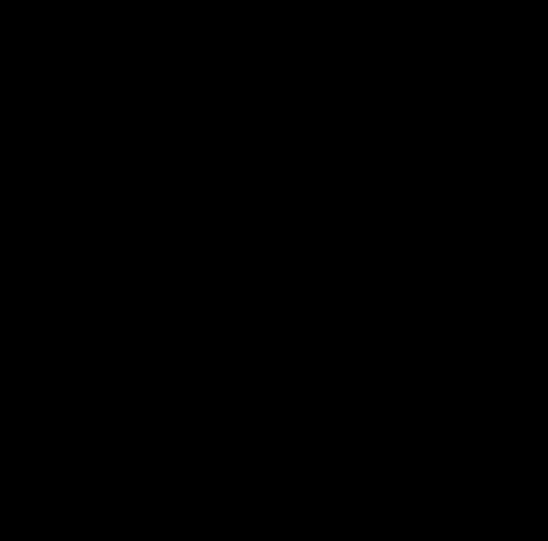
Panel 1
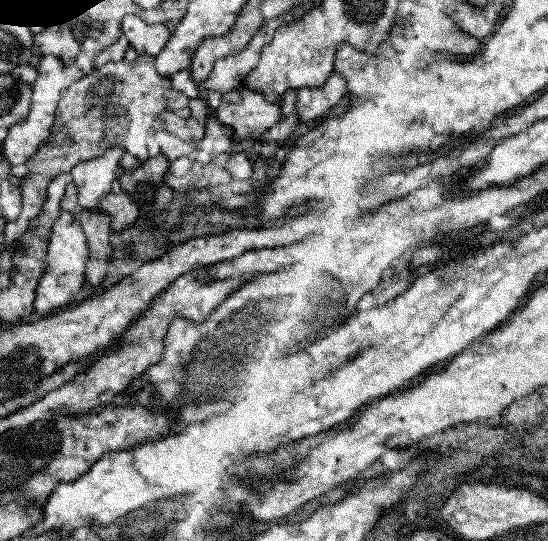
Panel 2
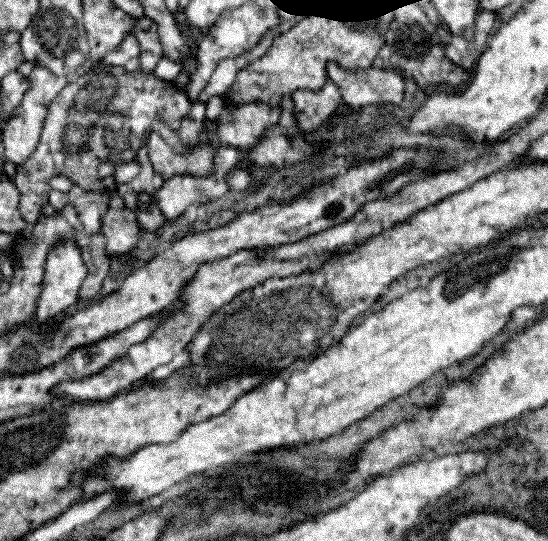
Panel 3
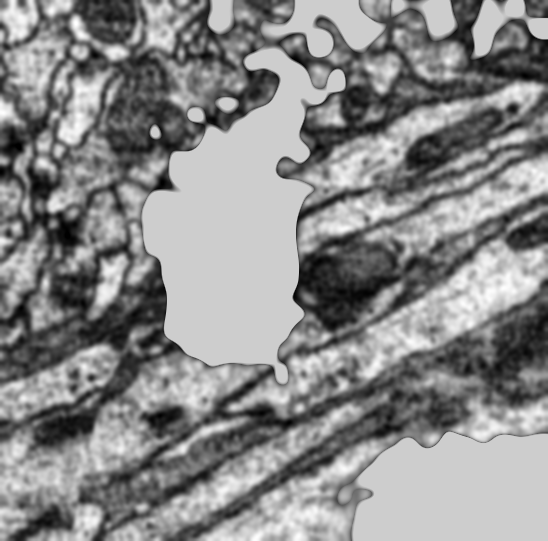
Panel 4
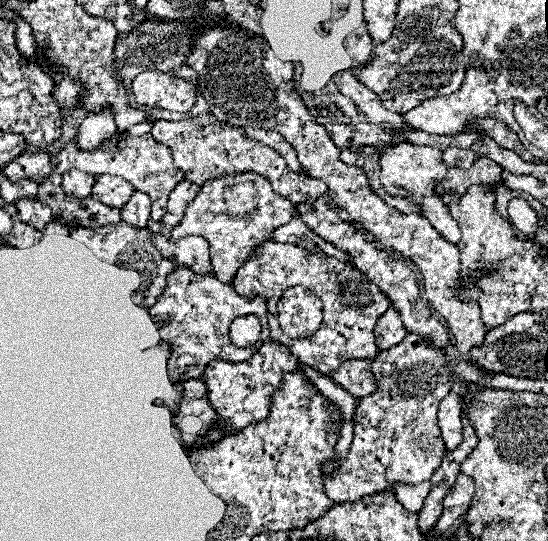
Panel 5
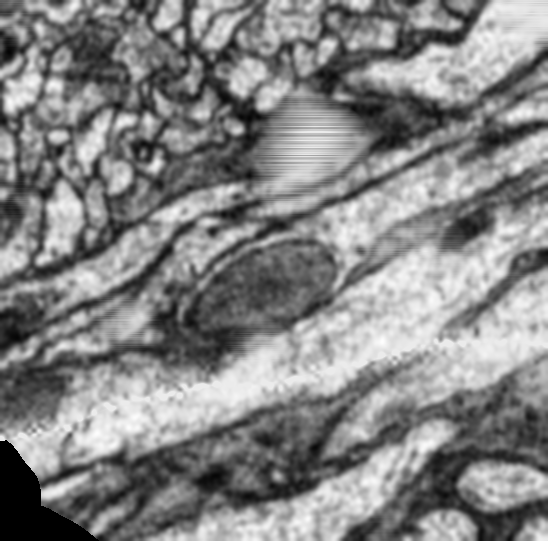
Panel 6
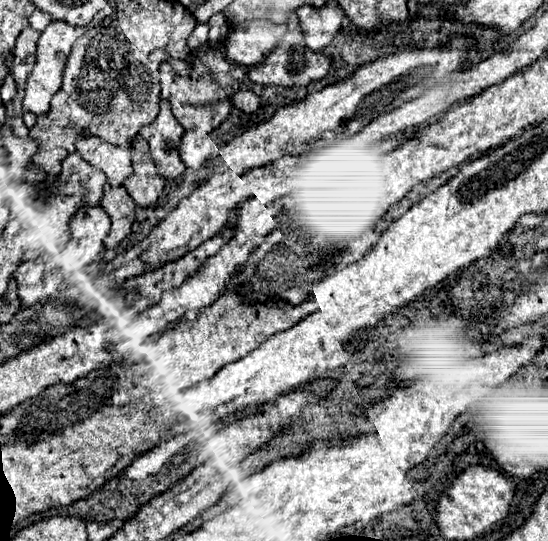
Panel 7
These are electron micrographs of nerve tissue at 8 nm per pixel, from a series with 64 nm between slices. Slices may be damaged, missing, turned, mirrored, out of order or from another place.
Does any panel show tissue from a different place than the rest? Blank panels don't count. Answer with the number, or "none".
5

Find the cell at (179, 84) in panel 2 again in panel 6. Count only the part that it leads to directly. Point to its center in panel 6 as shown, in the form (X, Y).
(177, 37)

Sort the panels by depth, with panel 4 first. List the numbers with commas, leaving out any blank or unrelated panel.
4, 7, 3, 6, 2

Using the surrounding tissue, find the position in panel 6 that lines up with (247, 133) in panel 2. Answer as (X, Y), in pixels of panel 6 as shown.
(241, 88)

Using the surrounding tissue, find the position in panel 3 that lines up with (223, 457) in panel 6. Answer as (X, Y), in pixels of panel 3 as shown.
(204, 506)

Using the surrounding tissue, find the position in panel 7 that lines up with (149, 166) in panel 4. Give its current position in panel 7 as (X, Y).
(119, 130)

